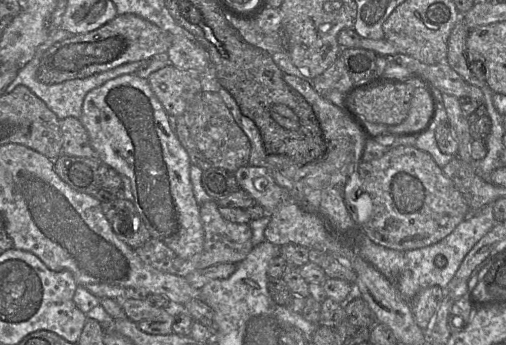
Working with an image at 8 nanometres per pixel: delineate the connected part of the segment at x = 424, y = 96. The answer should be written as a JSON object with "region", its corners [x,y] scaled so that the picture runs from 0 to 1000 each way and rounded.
{"region":[[[828,252],[816,261],[810,316],[800,348],[789,362],[765,362],[759,380],[731,377],[739,394],[779,386],[818,383],[836,374],[852,322],[852,296],[844,267]]]}

